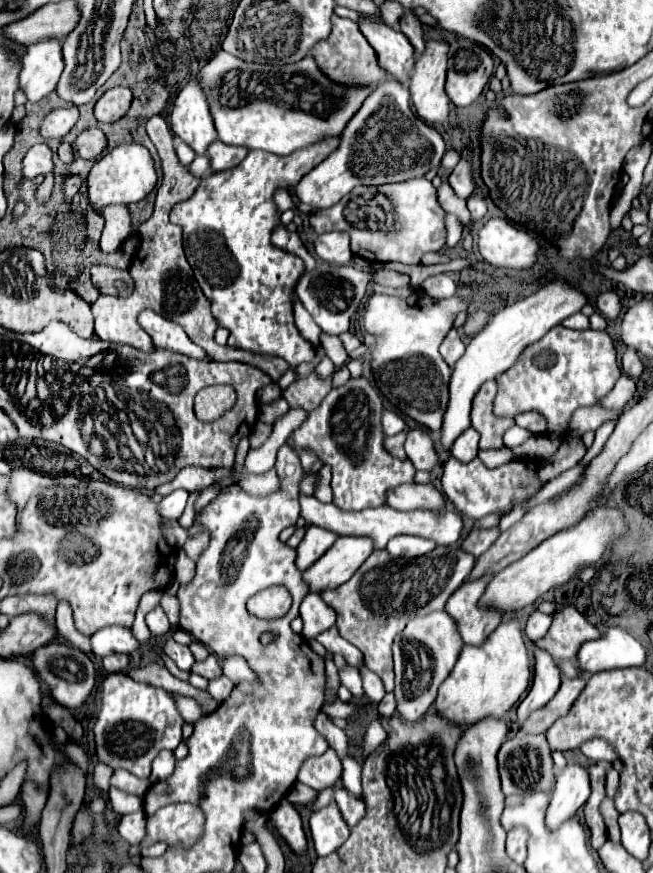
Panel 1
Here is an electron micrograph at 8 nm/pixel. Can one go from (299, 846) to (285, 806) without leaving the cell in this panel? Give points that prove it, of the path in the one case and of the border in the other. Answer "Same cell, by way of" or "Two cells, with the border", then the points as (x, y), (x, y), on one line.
Same cell, by way of (296, 830)

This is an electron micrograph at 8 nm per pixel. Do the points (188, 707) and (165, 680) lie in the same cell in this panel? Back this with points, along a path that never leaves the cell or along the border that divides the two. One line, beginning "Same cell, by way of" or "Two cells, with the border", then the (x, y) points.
Two cells, with the border (174, 695), (195, 698), (203, 706), (203, 709), (206, 711), (206, 713)

